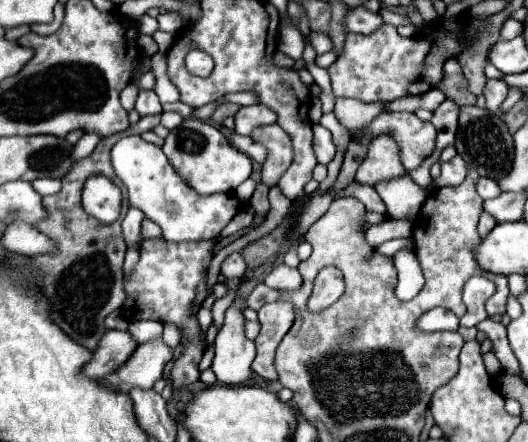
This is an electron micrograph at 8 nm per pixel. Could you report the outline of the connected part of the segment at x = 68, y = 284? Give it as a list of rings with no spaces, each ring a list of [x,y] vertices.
[[[148,115],[148,117],[140,117],[138,123],[130,125],[124,131],[118,131],[106,139],[102,139],[96,149],[92,151],[90,157],[84,157],[80,161],[74,163],[74,167],[68,171],[66,177],[62,177],[62,189],[56,195],[44,197],[44,205],[48,209],[48,219],[44,223],[40,223],[36,229],[40,229],[42,233],[46,233],[48,237],[52,237],[58,245],[58,251],[48,255],[48,257],[22,257],[16,255],[16,265],[28,263],[28,265],[36,265],[44,271],[42,277],[42,289],[44,295],[50,299],[52,303],[52,321],[56,321],[56,325],[60,325],[62,331],[68,331],[68,335],[88,347],[90,351],[94,351],[100,343],[102,333],[106,331],[104,319],[106,315],[110,315],[112,311],[120,309],[126,301],[126,293],[124,293],[124,281],[122,281],[122,263],[124,263],[124,253],[126,253],[126,245],[122,239],[122,219],[126,215],[130,204],[128,201],[128,192],[124,185],[121,186],[122,205],[120,217],[110,223],[104,225],[98,219],[90,217],[80,203],[80,195],[82,195],[82,187],[84,181],[92,175],[104,175],[108,179],[112,179],[116,185],[120,185],[120,181],[110,173],[112,171],[112,163],[110,163],[110,149],[116,145],[116,141],[120,141],[122,137],[128,135],[140,135],[144,131],[152,131],[156,125],[160,123],[160,115]]]

